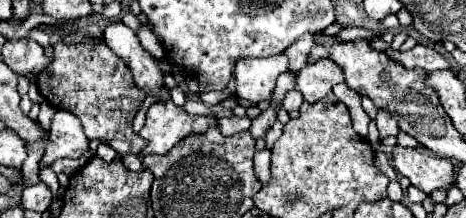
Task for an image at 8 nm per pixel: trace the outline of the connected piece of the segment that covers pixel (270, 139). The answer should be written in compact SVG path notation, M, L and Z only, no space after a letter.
M277 120L269 129L269 132L267 132L265 136L266 148L271 149L273 147L275 141L277 141L277 139L282 135L283 126L284 125Z

